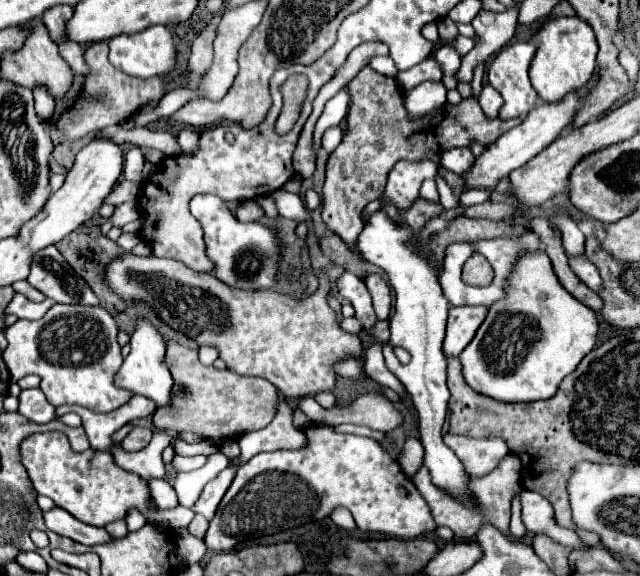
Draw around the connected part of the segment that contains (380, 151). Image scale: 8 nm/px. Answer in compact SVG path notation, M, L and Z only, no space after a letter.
M364 67L352 81L350 81L350 99L349 110L346 116L347 131L343 135L341 143L330 153L328 163L326 163L326 183L324 183L324 199L322 199L322 219L326 223L328 229L332 229L336 235L340 235L344 239L344 243L358 253L358 249L354 247L356 235L360 235L362 229L362 221L360 221L360 211L370 203L382 197L386 181L388 181L388 173L392 171L392 167L398 161L424 161L430 159L438 165L440 175L444 177L444 181L456 191L462 193L464 191L464 181L460 175L440 167L440 155L448 149L454 147L470 147L474 141L480 143L482 147L492 145L502 133L510 131L512 127L520 125L520 119L490 119L484 115L484 111L480 109L476 99L462 99L458 105L448 105L444 103L440 109L428 113L428 117L418 117L412 119L404 107L404 91L398 85L398 81L394 77L386 77L378 71L374 71L372 67Z

